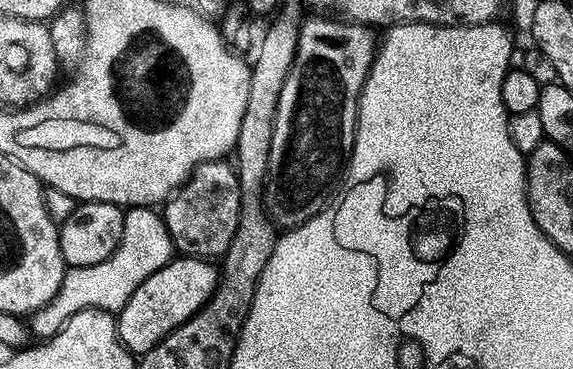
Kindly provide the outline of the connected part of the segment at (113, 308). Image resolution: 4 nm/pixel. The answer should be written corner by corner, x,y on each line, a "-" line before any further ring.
132,207
127,210
124,234
120,246
102,263
86,267
72,267
67,270
60,284
60,290
41,309
30,317
30,329
37,338
47,339
56,334
78,311
83,309
105,309
116,315
124,309
128,300
150,275
171,261
174,257
172,236
164,225
164,218
155,208

